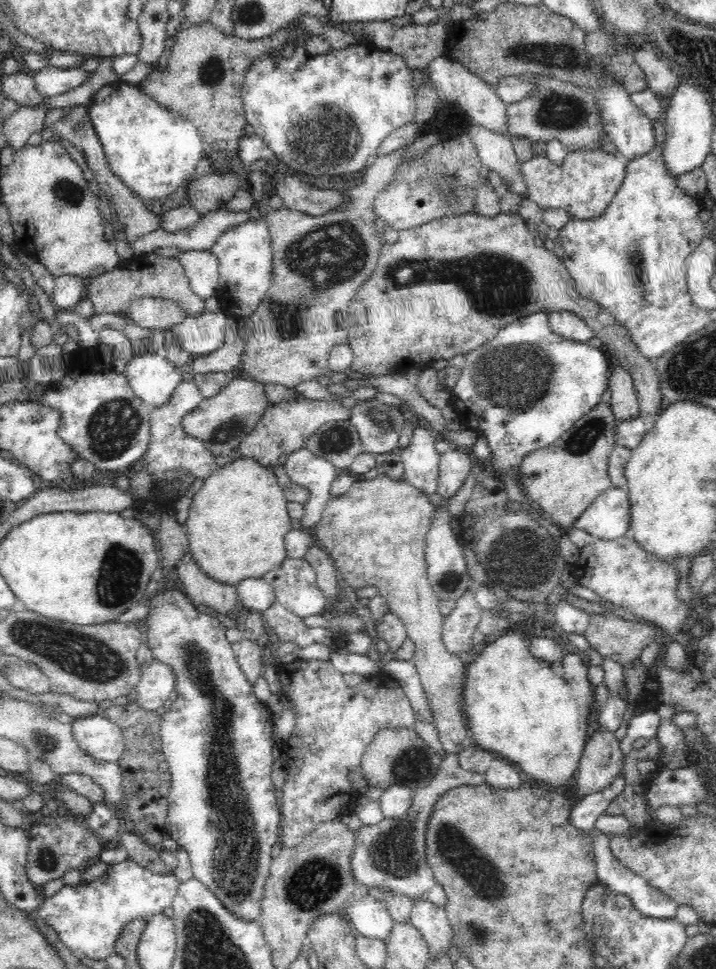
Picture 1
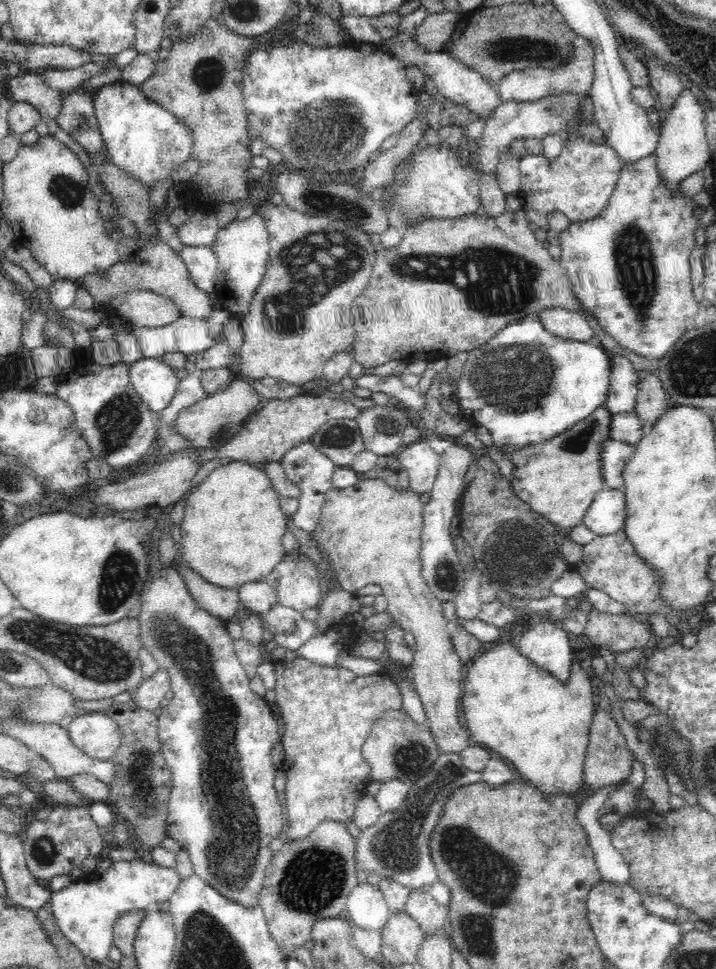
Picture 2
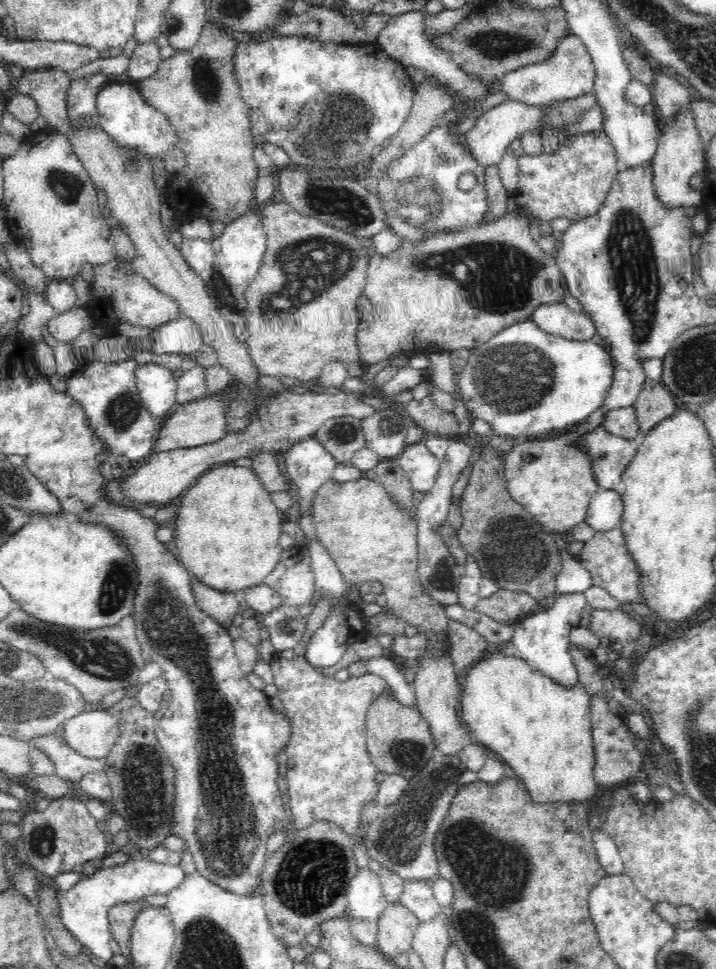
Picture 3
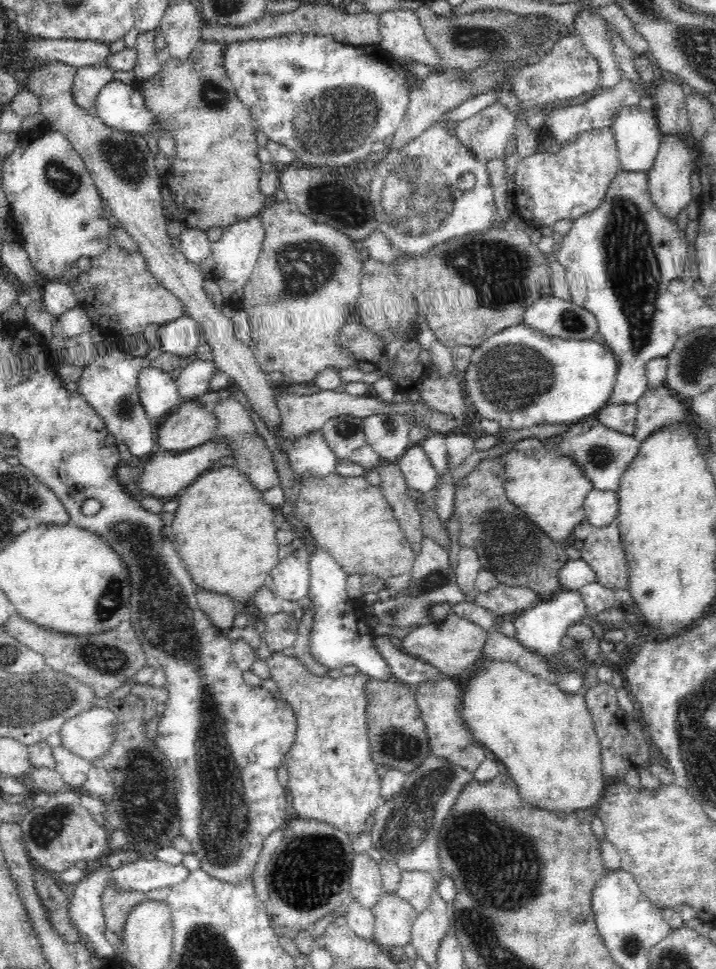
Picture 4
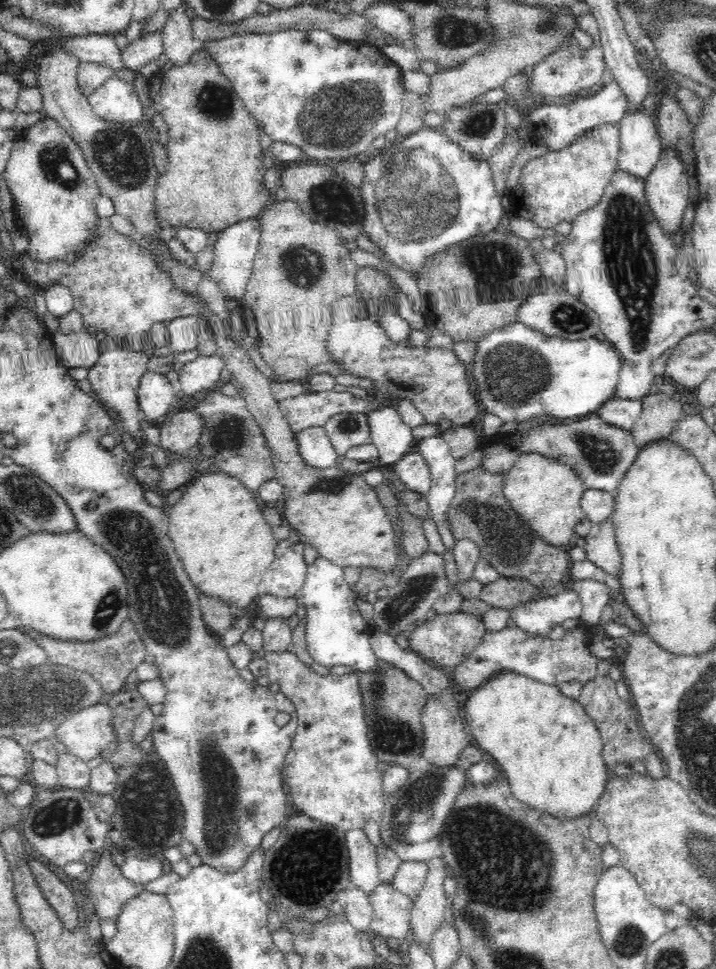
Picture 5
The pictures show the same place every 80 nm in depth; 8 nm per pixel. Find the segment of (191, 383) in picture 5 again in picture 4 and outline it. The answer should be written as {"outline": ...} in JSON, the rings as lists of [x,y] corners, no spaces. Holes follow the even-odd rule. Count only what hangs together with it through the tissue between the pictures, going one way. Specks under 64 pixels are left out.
{"outline":[[[197,359],[182,369],[175,379],[182,401],[192,401],[209,392],[210,379],[216,374],[216,370],[218,368],[213,360],[206,362]]]}

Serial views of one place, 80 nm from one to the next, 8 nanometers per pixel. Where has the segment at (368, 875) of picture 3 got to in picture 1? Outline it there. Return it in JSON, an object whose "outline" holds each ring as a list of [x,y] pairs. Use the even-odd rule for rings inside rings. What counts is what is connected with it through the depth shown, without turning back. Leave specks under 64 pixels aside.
{"outline":[[[372,895],[354,900],[343,911],[348,923],[356,934],[366,938],[386,940],[394,928],[394,921],[387,910],[386,903],[378,902]]]}

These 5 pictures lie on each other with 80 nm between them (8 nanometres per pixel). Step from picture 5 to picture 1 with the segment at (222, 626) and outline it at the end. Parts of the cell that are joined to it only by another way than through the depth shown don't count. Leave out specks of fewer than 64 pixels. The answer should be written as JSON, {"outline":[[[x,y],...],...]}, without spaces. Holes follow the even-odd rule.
{"outline":[[[189,550],[171,569],[194,604],[226,620],[226,612],[230,612],[239,600],[237,586],[214,581],[206,575]]]}

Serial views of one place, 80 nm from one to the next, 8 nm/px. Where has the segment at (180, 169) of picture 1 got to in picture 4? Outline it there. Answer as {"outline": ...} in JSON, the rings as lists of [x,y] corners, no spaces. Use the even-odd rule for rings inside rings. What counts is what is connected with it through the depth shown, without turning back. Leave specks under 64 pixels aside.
{"outline":[[[112,80],[106,83],[100,90],[94,103],[94,111],[100,120],[110,128],[124,130],[128,134],[142,134],[145,138],[158,138],[158,128],[162,125],[152,111],[148,110],[136,84]]]}

